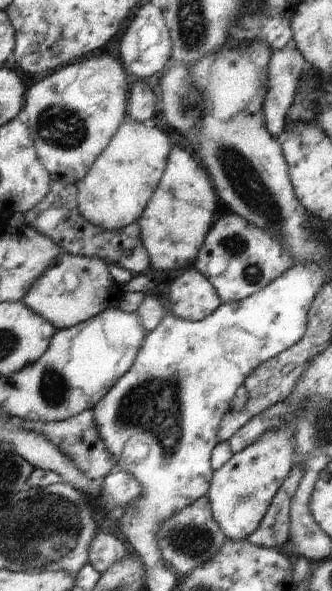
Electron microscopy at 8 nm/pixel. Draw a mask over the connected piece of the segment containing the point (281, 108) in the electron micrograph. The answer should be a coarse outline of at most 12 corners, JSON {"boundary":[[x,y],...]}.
{"boundary":[[292,43],[271,54],[262,113],[285,130],[306,60]]}

